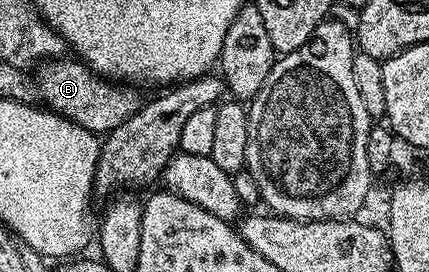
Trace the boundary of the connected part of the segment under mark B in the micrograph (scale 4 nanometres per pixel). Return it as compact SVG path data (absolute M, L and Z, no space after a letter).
M68 58L49 59L39 64L34 71L39 102L53 115L60 115L74 125L94 132L97 137L104 137L138 113L142 106L142 98L136 92L139 90L109 81L97 75L83 62Z

